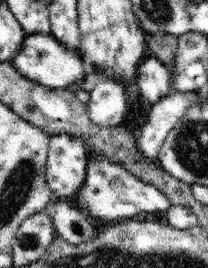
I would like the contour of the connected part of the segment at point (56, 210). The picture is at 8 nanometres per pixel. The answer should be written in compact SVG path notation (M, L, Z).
M54 198L48 202L44 212L50 216L57 236L70 244L82 244L98 235L87 214L80 212L76 206Z

